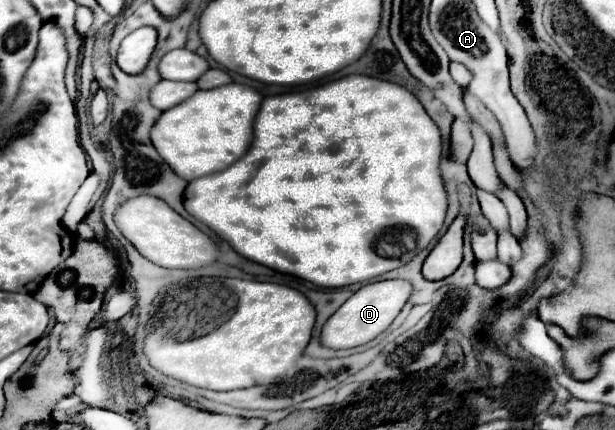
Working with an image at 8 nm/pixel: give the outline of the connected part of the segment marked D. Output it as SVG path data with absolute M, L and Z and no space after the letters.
M405 279L377 281L377 283L369 283L369 285L361 287L323 325L321 343L325 347L331 347L331 349L351 349L351 347L359 347L359 345L369 343L371 339L381 335L393 323L393 319L401 313L401 309L409 301L411 293L413 293L413 285Z

